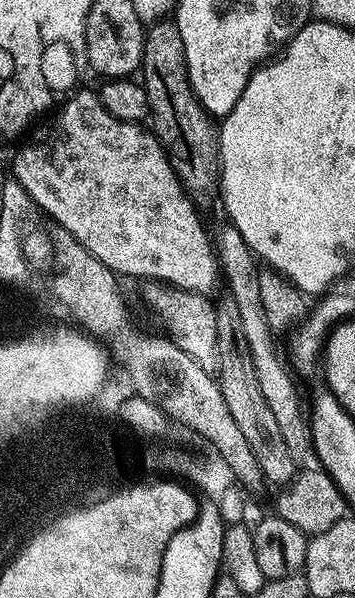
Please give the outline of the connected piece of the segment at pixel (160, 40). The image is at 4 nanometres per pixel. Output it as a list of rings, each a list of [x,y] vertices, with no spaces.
[[[161,19],[147,26],[144,34],[142,84],[148,96],[151,132],[156,134],[173,172],[195,198],[217,192],[220,179],[220,139],[217,126],[196,101],[186,71],[186,51],[175,20]]]

